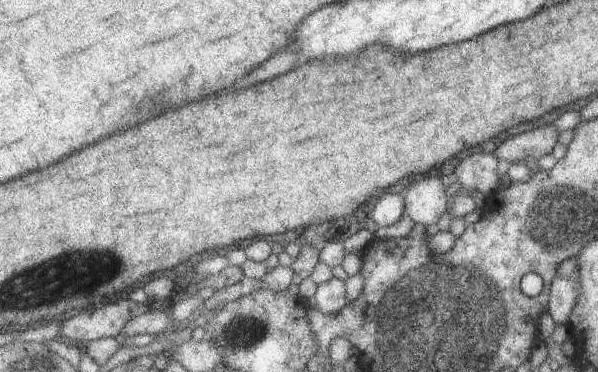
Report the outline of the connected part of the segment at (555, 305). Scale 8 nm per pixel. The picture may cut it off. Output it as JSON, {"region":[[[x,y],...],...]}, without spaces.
{"region":[[[556,274],[553,278],[547,312],[551,314],[556,325],[568,324],[572,308],[578,300],[578,292],[580,292],[580,282],[576,275],[564,278]]]}

